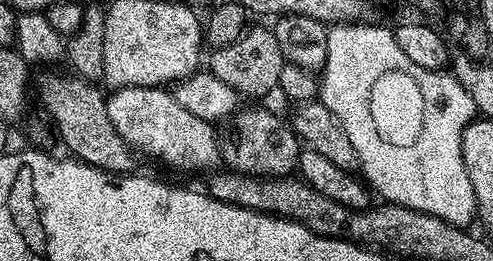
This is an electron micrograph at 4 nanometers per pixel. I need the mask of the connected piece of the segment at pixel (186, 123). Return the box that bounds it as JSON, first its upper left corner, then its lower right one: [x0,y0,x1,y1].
[106,87,220,168]

